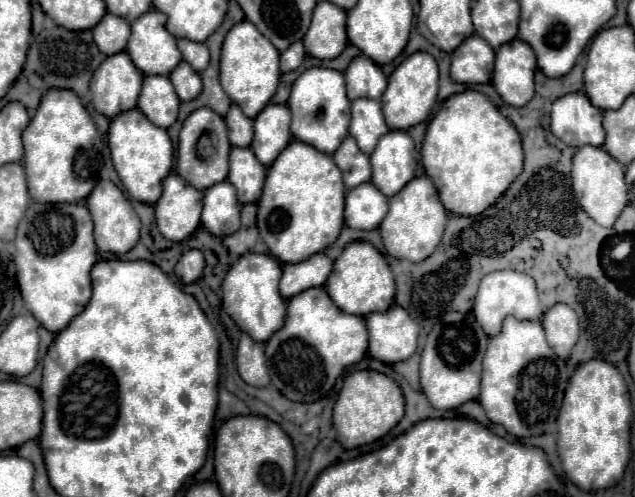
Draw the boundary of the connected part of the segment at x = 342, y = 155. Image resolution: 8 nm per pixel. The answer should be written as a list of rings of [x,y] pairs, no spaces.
[[[346,136],[332,156],[338,168],[342,168],[344,172],[344,184],[348,190],[358,184],[370,182],[370,160],[364,152],[360,152],[352,136]]]

